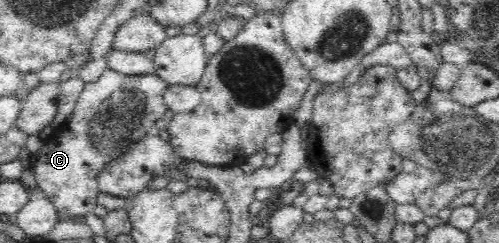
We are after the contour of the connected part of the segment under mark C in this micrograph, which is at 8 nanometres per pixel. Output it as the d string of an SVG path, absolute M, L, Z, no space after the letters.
M108 66L98 80L87 82L63 130L56 130L52 137L47 138L46 144L41 144L41 148L33 154L30 162L33 178L45 195L55 203L61 221L85 217L95 210L97 198L101 193L99 174L116 159L121 159L130 147L141 143L143 138L156 131L157 122L164 118L168 110L167 103L164 102L167 88L168 85L155 74L131 76L121 74Z

